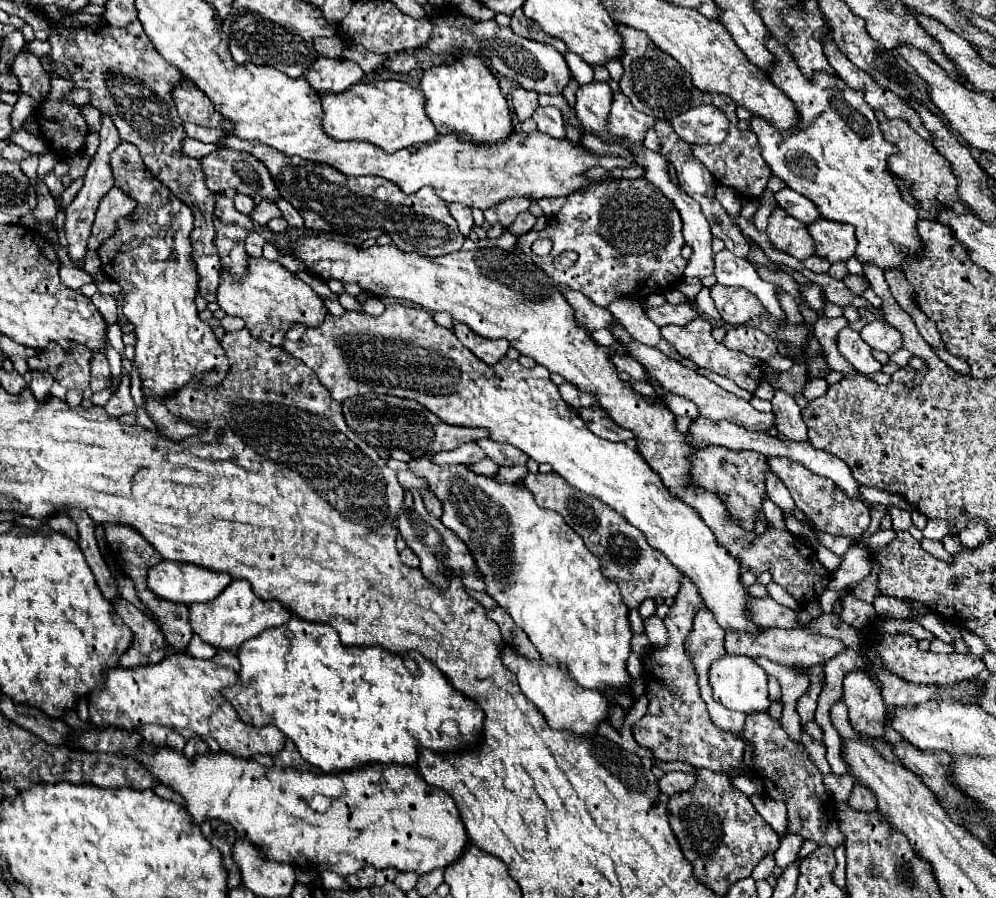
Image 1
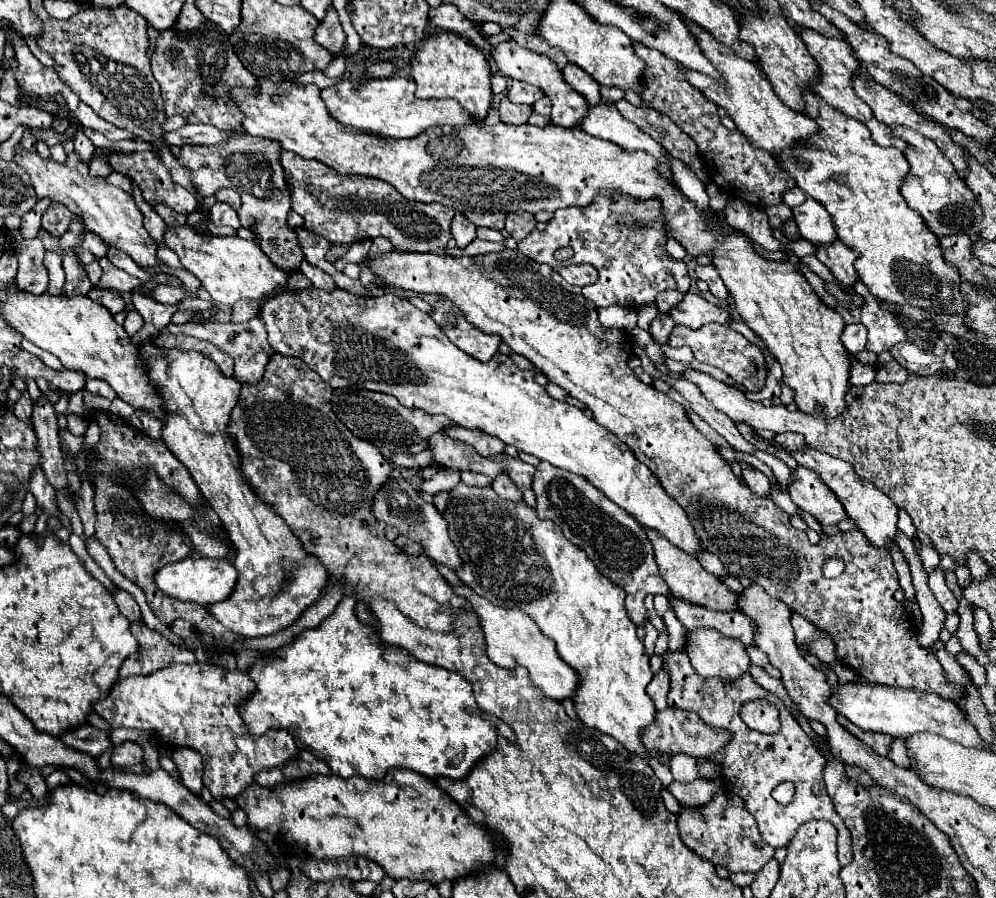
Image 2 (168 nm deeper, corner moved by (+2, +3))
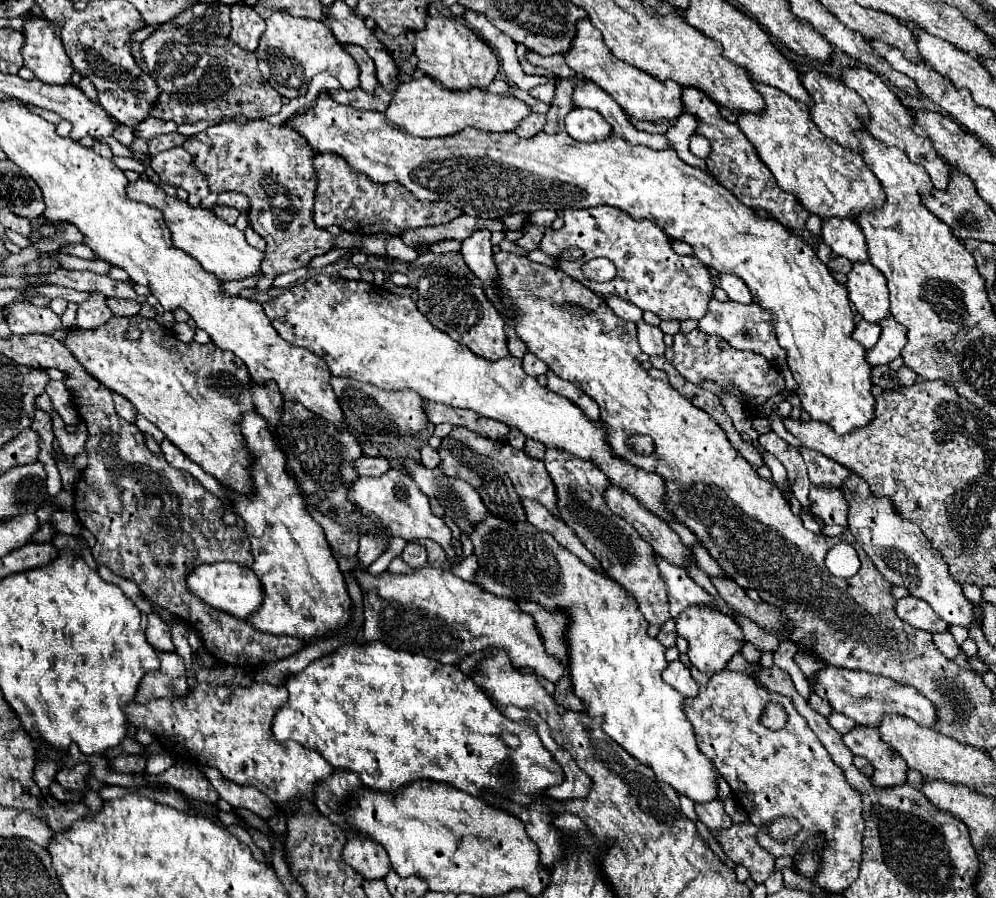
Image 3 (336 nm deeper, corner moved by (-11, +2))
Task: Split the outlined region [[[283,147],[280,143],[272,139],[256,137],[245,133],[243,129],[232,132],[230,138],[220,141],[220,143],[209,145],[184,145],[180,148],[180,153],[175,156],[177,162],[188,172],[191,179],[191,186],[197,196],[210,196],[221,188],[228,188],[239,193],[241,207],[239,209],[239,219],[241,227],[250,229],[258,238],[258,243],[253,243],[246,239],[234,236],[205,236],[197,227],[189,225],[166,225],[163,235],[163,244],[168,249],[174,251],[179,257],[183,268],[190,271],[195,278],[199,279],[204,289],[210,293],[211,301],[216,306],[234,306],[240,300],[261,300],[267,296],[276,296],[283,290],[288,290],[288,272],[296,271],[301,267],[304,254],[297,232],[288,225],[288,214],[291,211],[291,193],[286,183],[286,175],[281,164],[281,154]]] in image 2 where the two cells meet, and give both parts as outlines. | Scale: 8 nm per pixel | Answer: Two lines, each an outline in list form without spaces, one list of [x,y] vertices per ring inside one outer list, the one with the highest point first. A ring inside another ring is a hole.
[[[243,129],[232,132],[230,138],[209,145],[184,145],[175,156],[188,172],[191,186],[197,196],[210,196],[221,188],[239,193],[241,227],[250,229],[258,238],[258,247],[279,270],[290,272],[301,267],[304,254],[297,232],[288,225],[291,211],[291,193],[281,164],[283,147],[272,139],[256,137]]]
[[[188,223],[166,225],[163,244],[178,255],[183,268],[199,279],[216,306],[233,307],[240,300],[261,300],[289,289],[287,272],[275,267],[258,244],[238,235],[205,236],[197,227]]]

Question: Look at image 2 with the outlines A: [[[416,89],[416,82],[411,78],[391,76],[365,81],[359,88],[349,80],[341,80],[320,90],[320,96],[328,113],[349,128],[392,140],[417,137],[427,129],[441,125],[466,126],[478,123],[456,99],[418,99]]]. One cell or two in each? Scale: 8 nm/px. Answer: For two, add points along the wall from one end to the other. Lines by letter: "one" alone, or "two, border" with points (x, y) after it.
A: one

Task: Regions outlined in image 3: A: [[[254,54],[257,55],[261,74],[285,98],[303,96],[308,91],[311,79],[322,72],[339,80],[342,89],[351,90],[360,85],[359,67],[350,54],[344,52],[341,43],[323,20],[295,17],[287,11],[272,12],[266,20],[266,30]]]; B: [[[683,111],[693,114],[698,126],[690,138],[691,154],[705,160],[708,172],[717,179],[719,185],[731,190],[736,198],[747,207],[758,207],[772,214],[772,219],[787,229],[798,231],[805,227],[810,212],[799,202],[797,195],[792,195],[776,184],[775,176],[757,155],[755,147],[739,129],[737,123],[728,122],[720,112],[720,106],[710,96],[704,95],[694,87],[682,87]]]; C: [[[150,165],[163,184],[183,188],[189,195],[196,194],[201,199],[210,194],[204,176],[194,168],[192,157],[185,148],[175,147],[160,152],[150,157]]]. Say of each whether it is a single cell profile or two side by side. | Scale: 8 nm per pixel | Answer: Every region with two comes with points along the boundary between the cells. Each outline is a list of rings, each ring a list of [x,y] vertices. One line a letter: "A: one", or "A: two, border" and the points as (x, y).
A: one
B: two, border (695, 133), (701, 134), (709, 143), (710, 152), (706, 161)
C: one

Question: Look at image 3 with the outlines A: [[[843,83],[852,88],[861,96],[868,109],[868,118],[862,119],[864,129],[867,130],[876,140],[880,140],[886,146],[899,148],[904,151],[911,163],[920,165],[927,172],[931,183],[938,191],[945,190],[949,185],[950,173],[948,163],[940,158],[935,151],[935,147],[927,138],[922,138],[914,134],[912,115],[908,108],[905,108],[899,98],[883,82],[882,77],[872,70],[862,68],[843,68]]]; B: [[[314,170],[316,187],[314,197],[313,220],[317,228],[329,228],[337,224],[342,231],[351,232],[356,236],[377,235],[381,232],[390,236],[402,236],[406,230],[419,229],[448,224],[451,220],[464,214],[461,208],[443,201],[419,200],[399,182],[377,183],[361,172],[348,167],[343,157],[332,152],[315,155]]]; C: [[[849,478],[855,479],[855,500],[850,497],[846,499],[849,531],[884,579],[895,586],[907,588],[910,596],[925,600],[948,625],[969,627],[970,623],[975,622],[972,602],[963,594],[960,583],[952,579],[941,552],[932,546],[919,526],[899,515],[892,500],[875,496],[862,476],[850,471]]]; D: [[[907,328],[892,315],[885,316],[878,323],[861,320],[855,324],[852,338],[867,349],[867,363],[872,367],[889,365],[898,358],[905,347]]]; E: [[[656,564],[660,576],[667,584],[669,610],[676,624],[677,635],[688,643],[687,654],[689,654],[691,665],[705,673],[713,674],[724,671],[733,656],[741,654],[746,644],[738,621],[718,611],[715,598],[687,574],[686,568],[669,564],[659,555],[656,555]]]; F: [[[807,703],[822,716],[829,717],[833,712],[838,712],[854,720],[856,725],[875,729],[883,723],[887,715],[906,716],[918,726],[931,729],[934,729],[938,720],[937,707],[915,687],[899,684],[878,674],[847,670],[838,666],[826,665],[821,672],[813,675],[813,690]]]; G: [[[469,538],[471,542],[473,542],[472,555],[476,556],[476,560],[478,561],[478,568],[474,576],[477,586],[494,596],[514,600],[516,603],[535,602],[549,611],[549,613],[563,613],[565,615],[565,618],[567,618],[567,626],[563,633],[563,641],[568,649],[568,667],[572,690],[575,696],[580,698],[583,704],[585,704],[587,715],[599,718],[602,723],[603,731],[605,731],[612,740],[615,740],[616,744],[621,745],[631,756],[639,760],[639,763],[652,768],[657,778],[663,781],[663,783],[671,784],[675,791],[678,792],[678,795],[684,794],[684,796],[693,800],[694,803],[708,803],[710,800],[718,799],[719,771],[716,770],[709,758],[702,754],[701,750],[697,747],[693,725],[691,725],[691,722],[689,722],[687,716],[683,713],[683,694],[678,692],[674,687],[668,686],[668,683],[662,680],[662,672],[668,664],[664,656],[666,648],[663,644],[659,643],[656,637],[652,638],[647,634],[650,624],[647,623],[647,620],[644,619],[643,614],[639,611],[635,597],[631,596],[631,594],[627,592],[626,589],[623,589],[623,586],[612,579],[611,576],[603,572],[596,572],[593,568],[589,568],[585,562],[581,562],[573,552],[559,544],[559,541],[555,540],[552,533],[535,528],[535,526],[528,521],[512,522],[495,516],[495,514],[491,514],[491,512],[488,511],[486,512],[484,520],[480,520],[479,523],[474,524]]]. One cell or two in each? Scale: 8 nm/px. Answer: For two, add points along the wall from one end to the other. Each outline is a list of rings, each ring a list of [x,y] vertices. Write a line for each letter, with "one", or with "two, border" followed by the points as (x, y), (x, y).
A: one
B: one
C: one
D: two, border (878, 323), (880, 328), (878, 339), (867, 350)
E: two, border (716, 609), (701, 604), (689, 606), (674, 619)
F: two, border (813, 689), (830, 704), (834, 711)
G: one

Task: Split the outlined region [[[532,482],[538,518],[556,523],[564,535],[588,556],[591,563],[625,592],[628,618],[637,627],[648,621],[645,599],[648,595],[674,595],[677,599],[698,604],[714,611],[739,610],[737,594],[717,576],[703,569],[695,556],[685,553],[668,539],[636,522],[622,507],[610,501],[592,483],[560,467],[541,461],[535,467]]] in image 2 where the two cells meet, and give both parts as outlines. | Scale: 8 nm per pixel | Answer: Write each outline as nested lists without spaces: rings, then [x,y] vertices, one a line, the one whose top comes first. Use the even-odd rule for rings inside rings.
[[[540,460],[535,469],[532,490],[537,499],[535,511],[538,518],[556,523],[567,539],[586,553],[602,575],[622,587],[628,618],[637,627],[644,626],[648,621],[646,596],[670,594],[668,584],[659,575],[646,531],[586,478],[555,467],[548,461]]]
[[[641,525],[643,531],[646,531],[647,539],[653,547],[654,560],[658,565],[659,575],[668,584],[670,594],[677,599],[698,604],[714,611],[734,611],[739,610],[736,606],[737,594],[724,585],[717,576],[703,569],[695,556],[685,553],[679,547],[674,546],[668,539],[658,534],[658,531]]]

